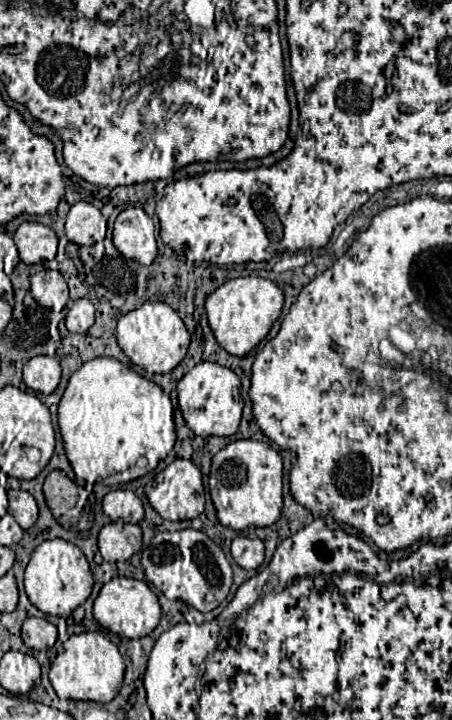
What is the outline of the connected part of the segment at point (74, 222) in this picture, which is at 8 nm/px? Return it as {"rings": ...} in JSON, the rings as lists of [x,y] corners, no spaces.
{"rings":[[[86,201],[72,205],[66,219],[66,237],[76,245],[94,245],[100,237],[102,213]]]}

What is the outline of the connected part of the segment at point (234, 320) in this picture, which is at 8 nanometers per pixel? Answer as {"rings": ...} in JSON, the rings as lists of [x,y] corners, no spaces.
{"rings":[[[238,277],[230,279],[206,297],[206,317],[208,325],[222,349],[230,355],[248,355],[270,331],[272,323],[278,319],[284,305],[282,291],[268,279],[262,277]]]}

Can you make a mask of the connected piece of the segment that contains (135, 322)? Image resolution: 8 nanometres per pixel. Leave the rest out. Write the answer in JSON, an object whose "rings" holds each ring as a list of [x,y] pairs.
{"rings":[[[144,303],[142,307],[122,315],[116,327],[116,339],[124,355],[148,373],[170,373],[186,355],[190,333],[178,313],[166,303]]]}

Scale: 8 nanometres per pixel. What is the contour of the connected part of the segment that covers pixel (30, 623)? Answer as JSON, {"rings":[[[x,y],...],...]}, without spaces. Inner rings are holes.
{"rings":[[[28,617],[22,625],[22,639],[24,645],[34,649],[34,651],[42,651],[42,649],[50,649],[56,643],[58,631],[52,623],[48,623],[46,619],[38,619],[38,617]]]}

